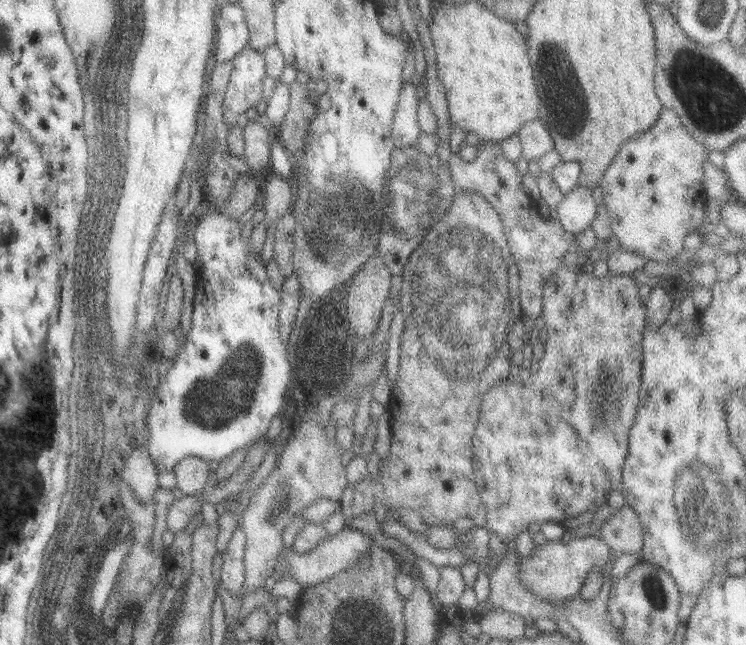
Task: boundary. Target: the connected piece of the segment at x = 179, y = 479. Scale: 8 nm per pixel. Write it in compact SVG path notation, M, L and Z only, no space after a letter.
M185 457L172 469L175 487L182 495L193 495L203 491L212 465L195 457Z

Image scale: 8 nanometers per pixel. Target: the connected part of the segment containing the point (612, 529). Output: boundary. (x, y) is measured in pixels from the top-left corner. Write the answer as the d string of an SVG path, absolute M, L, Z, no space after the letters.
M624 506L611 513L596 535L613 553L639 554L642 550L642 529L637 515Z

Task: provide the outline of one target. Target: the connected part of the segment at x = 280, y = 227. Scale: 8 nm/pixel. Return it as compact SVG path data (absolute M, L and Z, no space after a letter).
M287 213L276 222L271 260L277 264L285 280L292 273L291 252L293 250L293 229L295 220L292 213Z

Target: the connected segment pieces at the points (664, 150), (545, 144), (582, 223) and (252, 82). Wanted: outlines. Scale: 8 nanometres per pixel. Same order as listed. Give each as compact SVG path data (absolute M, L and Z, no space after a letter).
M668 108L659 111L649 130L619 145L603 171L599 187L601 203L609 213L611 234L621 249L659 264L670 262L682 250L683 236L697 230L703 219L703 161L707 153L685 131L675 111Z
M538 118L521 125L516 134L521 143L521 157L527 162L536 161L554 148L551 136Z
M575 185L562 195L555 209L555 219L568 233L577 234L589 227L595 216L596 204L591 190Z
M245 44L232 59L232 70L221 102L222 122L229 131L236 130L239 114L263 100L261 81L264 77L264 57Z

